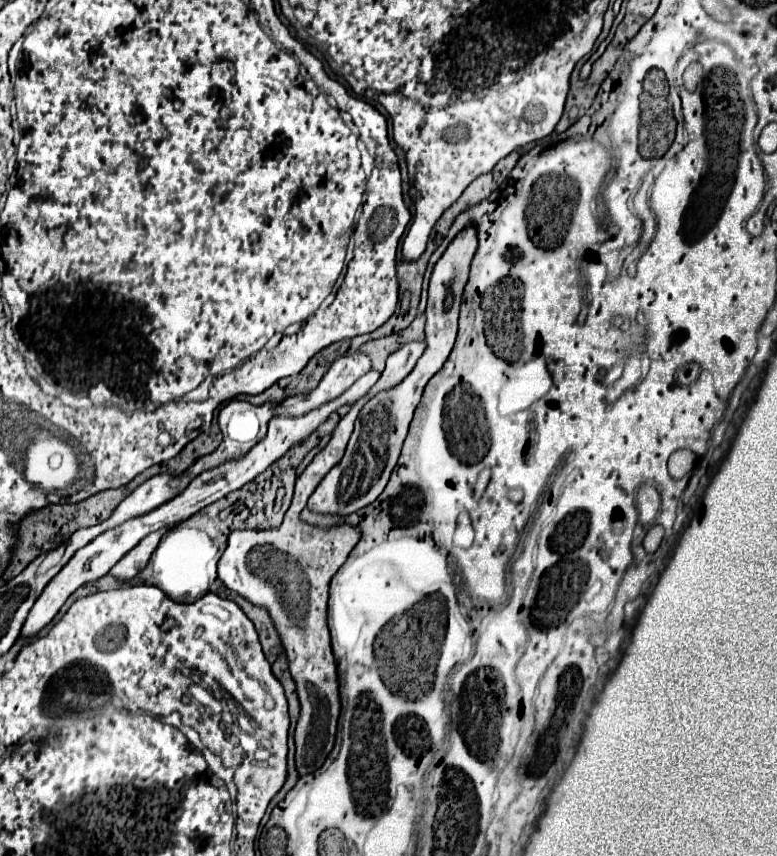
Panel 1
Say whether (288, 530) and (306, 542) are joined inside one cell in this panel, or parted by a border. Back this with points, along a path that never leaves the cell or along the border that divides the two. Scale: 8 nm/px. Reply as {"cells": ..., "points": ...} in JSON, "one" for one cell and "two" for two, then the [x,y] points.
{"cells":"one","points":[[298,532],[300,547]]}

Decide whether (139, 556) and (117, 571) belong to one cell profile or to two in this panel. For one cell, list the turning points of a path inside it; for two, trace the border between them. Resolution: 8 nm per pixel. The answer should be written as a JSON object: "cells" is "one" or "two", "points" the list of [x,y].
{"cells":"one","points":[[128,562]]}

